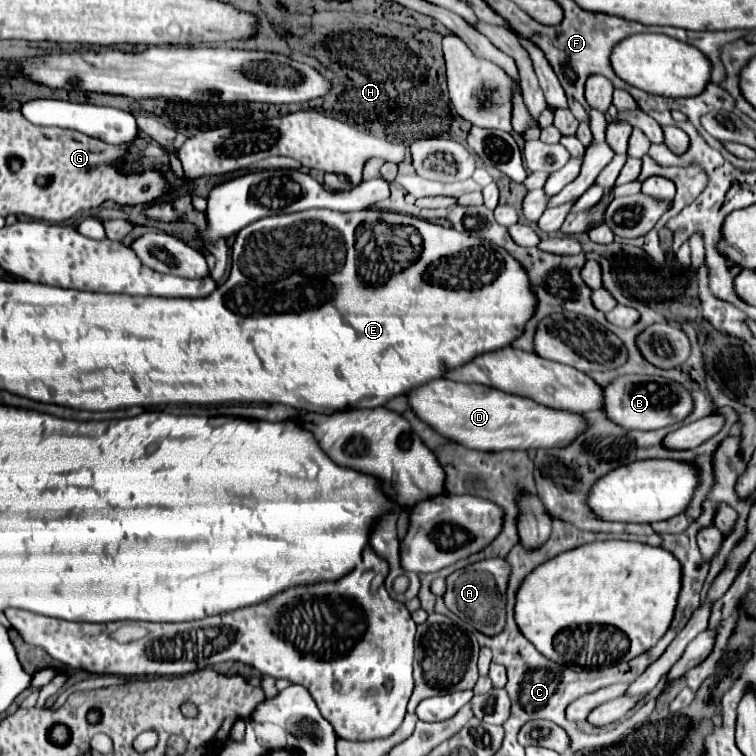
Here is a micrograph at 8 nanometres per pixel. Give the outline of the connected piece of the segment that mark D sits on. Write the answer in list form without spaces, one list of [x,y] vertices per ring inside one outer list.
[[[450,379],[430,381],[408,393],[414,413],[434,427],[442,437],[476,451],[530,451],[556,449],[574,443],[590,425],[584,415],[560,411],[536,403],[534,399],[512,395],[494,387],[476,383],[458,383]]]

